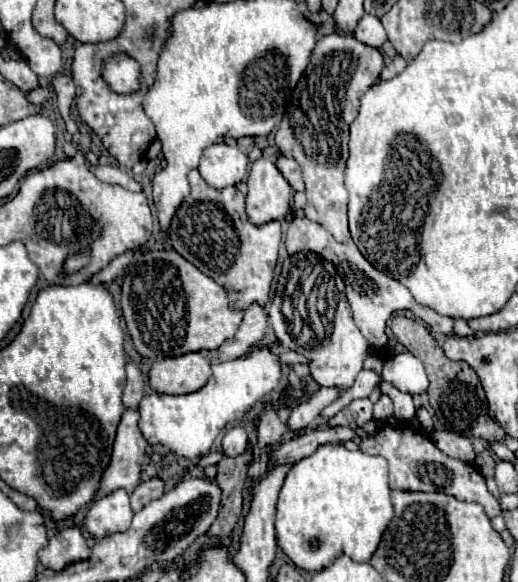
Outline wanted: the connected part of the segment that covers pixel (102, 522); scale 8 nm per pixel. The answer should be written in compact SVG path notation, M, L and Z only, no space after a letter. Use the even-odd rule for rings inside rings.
M117 489L91 503L85 515L85 529L95 539L103 539L129 529L131 519L133 511L129 505L129 495L123 489Z

